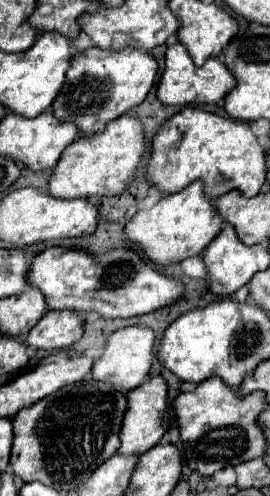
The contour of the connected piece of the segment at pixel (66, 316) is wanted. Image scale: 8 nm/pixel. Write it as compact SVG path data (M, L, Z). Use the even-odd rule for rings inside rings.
M47 312L25 336L25 342L39 350L61 350L83 336L79 312Z

